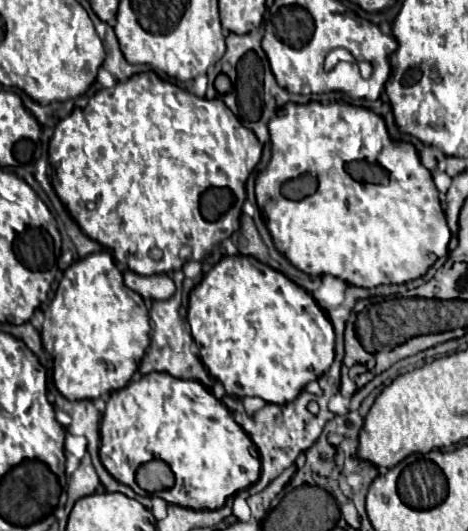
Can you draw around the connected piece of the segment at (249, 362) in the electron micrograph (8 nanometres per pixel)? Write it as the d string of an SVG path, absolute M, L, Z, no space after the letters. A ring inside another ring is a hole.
M223 257L191 291L187 321L203 365L217 381L223 383L229 395L239 399L251 395L275 405L291 403L309 381L327 373L335 357L333 325L315 299L283 273L271 269L255 257Z

